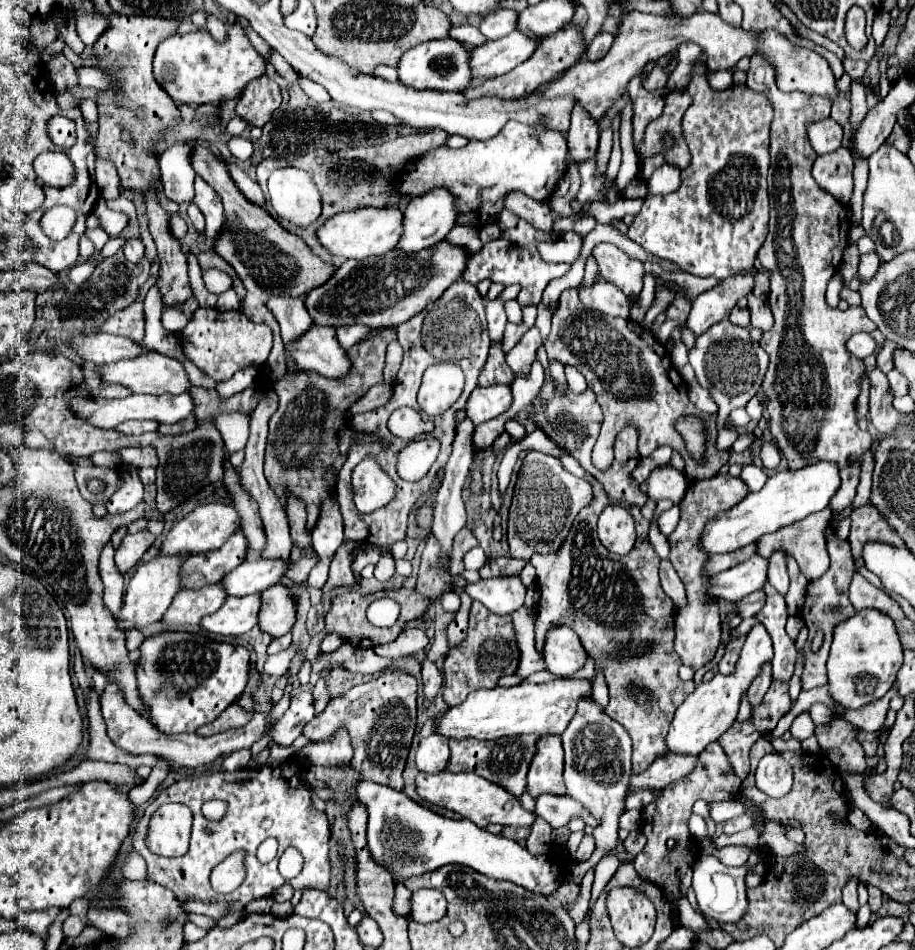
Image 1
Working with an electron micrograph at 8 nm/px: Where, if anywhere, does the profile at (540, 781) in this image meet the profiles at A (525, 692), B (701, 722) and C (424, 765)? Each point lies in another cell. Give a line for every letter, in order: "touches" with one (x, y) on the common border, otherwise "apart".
A: touches (550, 734)
B: apart
C: apart

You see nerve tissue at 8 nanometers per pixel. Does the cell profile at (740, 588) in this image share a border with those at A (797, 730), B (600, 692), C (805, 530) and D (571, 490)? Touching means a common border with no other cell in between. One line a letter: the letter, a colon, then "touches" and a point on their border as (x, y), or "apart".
A: apart
B: apart
C: touches (762, 556)
D: apart

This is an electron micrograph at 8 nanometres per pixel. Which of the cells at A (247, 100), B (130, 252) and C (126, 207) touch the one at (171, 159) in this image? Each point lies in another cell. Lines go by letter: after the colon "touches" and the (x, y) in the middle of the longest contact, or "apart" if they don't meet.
A: apart
B: apart
C: apart

